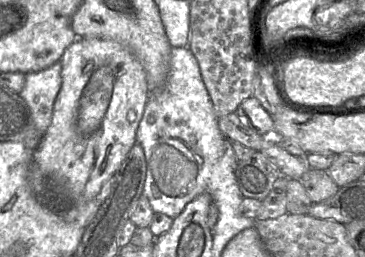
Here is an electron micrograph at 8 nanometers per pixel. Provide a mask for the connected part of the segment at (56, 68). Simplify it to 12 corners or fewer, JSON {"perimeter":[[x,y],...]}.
{"perimeter":[[61,63],[27,73],[19,93],[42,136],[61,87]]}

